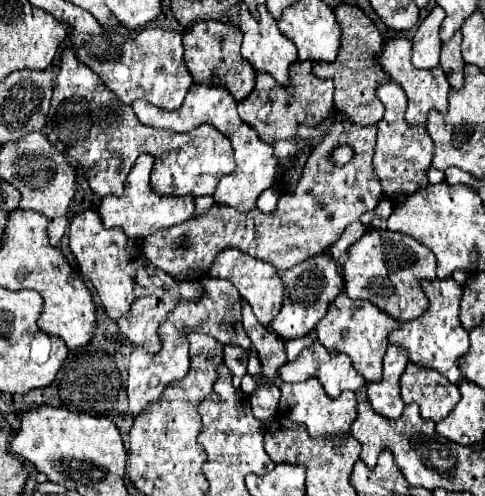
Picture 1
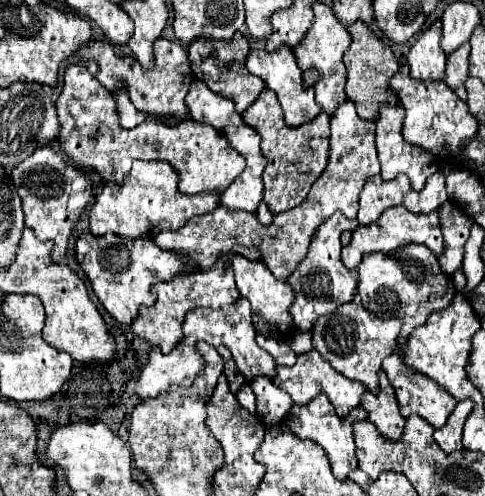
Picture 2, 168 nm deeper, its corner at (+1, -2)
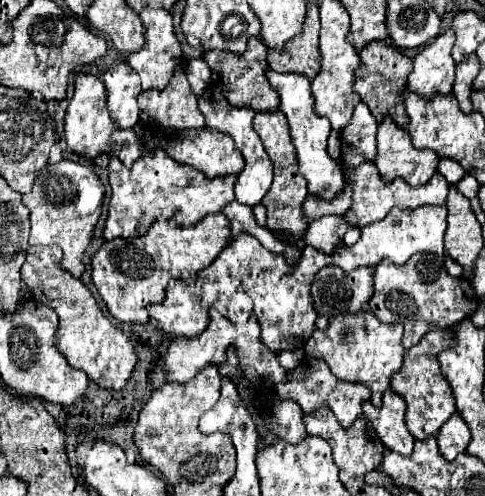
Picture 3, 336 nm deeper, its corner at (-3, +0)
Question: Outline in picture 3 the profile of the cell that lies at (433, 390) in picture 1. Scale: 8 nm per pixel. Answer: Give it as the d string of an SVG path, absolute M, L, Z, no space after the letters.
M433 329L429 331L421 343L417 343L415 347L405 351L403 357L403 365L401 369L391 377L391 389L395 393L399 393L405 403L407 403L407 413L405 413L405 423L407 429L411 431L411 435L415 439L425 439L431 435L437 435L441 425L455 413L455 397L453 391L449 387L449 383L445 381L445 377L441 375L439 363L437 363L437 353L441 349L447 349L451 341L451 333L449 331L441 331L441 329Z

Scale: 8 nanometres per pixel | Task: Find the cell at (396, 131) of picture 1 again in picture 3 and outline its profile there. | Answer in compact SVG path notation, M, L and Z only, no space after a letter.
M385 117L379 123L375 165L377 165L377 169L379 169L379 173L381 173L381 177L385 181L393 181L395 177L403 177L413 187L423 185L423 183L427 183L431 179L433 173L437 173L437 163L439 163L439 155L435 151L429 151L429 149L415 149L411 145L411 139L409 139L407 129L399 127L393 119Z

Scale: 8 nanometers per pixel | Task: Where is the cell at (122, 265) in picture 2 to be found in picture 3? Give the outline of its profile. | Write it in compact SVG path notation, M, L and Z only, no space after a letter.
M223 213L207 215L195 225L183 227L173 219L155 221L145 235L129 239L111 239L103 243L103 251L91 257L91 279L103 297L109 313L117 321L147 323L147 305L165 299L169 279L189 279L197 271L211 265L219 251L229 243L229 221Z

